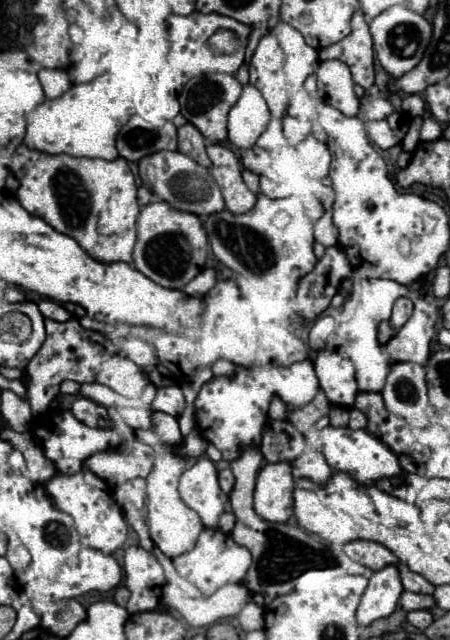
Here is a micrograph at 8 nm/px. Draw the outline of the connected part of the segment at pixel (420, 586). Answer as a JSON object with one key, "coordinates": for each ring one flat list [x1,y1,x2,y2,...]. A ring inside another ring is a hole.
{"coordinates":[[414,574,414,584,402,584,404,590,410,590,410,592,434,592,434,586,424,580,420,574]]}

